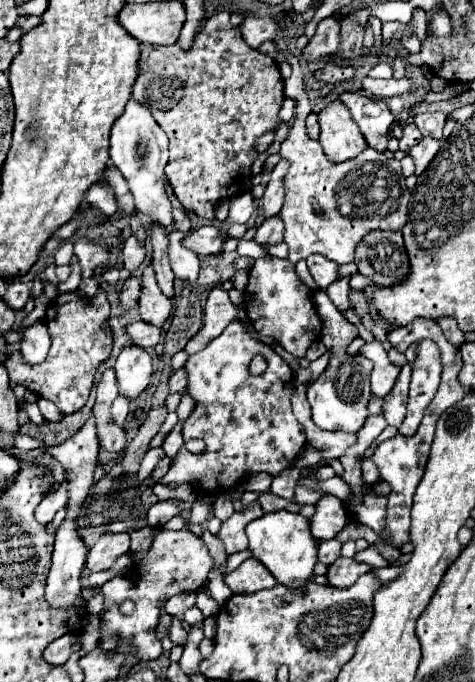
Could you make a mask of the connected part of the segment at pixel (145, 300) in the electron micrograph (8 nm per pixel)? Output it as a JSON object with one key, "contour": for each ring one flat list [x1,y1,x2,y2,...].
{"contour":[[147,264,141,276,141,296,139,296,141,318,161,328,163,322,171,316,171,308,173,308,171,300,159,290,153,264]]}

